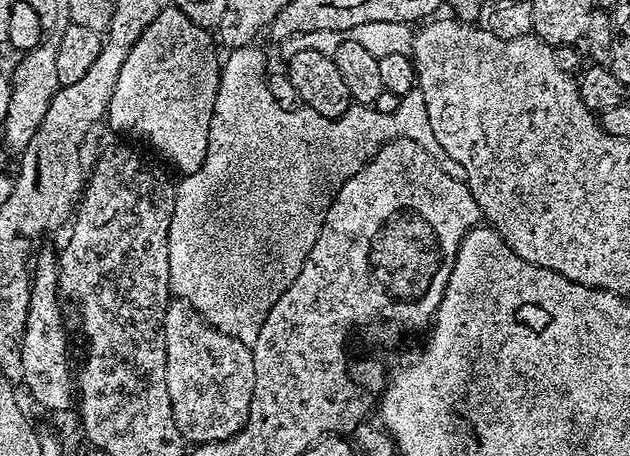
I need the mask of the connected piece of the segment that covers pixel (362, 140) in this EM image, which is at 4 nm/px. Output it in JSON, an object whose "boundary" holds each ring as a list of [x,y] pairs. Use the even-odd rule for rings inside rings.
{"boundary":[[[247,47],[244,49],[231,49],[228,56],[223,60],[218,74],[218,90],[216,91],[216,107],[212,111],[212,123],[208,131],[208,151],[204,163],[195,173],[185,174],[182,182],[176,185],[175,218],[172,219],[170,255],[171,255],[171,281],[169,292],[179,302],[185,303],[194,309],[207,323],[221,333],[235,337],[237,341],[243,341],[245,345],[253,346],[256,335],[260,335],[260,327],[268,315],[270,308],[284,295],[284,291],[300,275],[304,267],[307,255],[312,251],[312,243],[316,243],[318,233],[322,229],[322,221],[326,218],[326,208],[330,206],[331,200],[338,188],[352,175],[361,171],[370,158],[377,155],[379,149],[387,141],[395,141],[397,137],[406,137],[410,141],[416,141],[423,145],[436,159],[441,159],[440,164],[444,172],[457,181],[466,181],[466,168],[456,159],[446,156],[444,147],[432,135],[432,127],[428,123],[428,115],[424,110],[424,95],[413,91],[401,98],[401,105],[395,113],[381,113],[375,107],[367,107],[357,103],[351,104],[350,109],[343,117],[325,117],[316,111],[307,109],[282,109],[276,99],[272,99],[272,91],[268,80],[268,68],[266,69],[266,57],[258,50],[258,47]]]}

